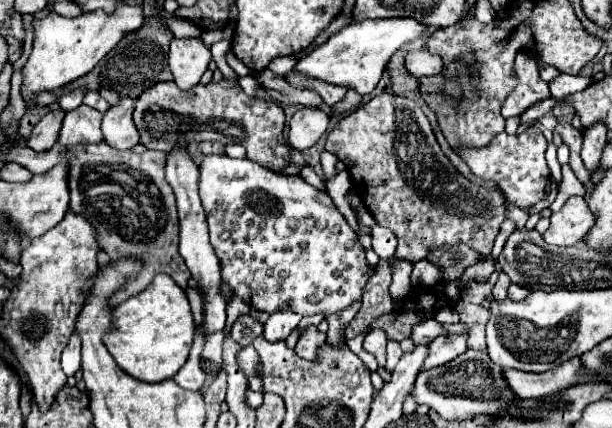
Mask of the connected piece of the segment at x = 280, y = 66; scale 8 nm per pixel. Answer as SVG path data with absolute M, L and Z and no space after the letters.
M290 55L290 57L276 57L276 59L270 61L268 69L272 69L274 73L286 77L292 71L292 65L296 65L296 57L294 55Z

